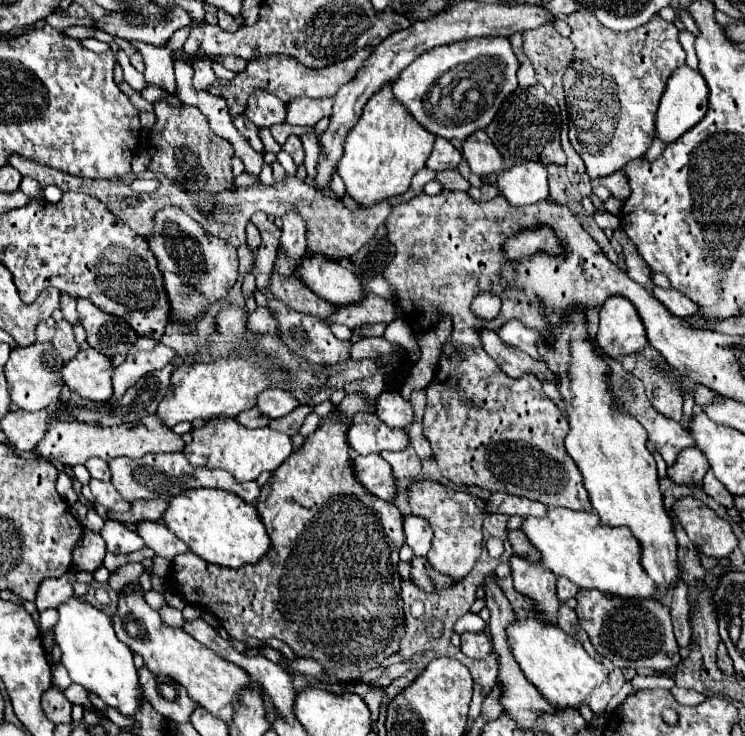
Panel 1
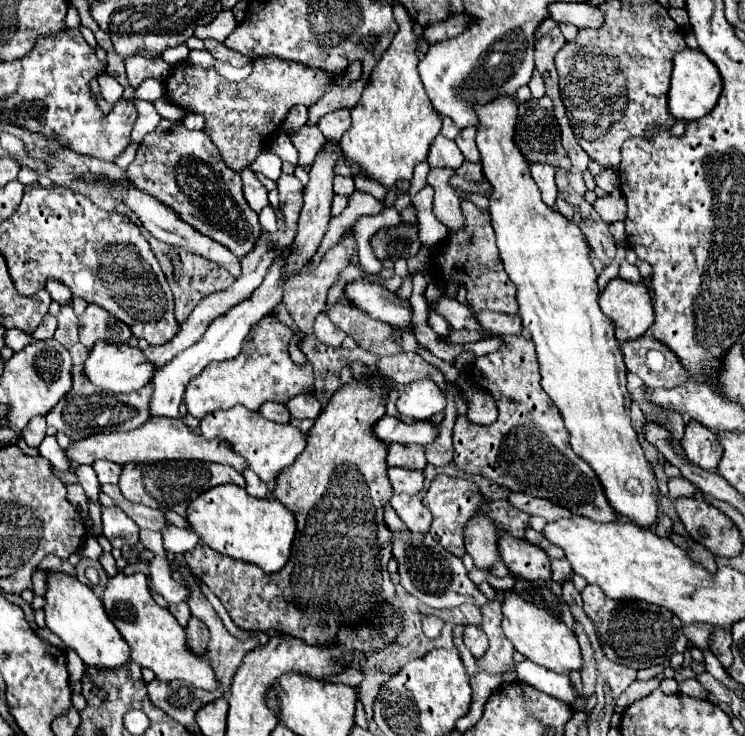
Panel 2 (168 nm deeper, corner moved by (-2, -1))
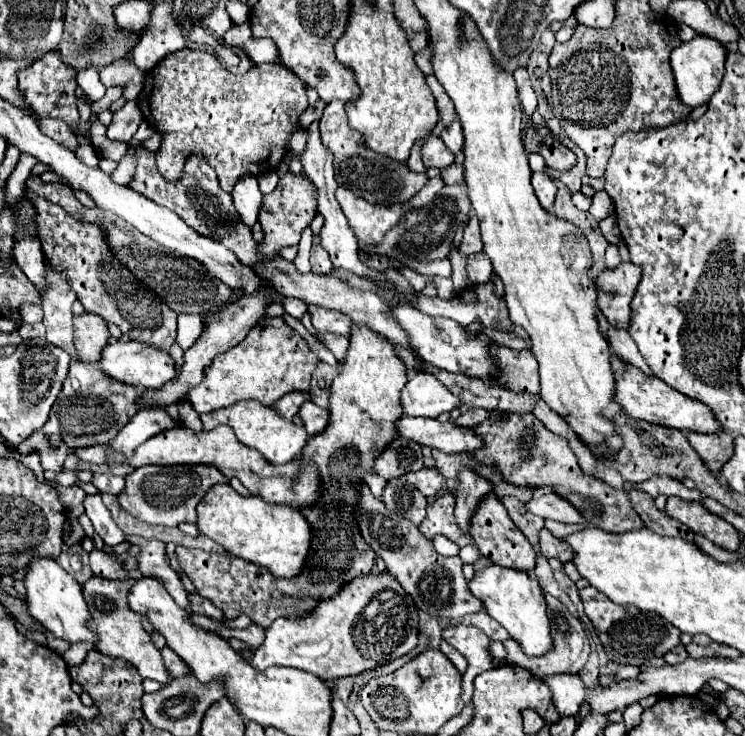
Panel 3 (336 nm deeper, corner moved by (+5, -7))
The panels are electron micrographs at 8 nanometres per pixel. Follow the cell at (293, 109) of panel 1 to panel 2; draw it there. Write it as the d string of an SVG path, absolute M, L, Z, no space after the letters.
M339 108L339 110L333 110L329 114L325 114L321 120L319 120L319 130L323 132L323 136L327 140L333 140L333 142L339 142L343 132L349 128L351 124L351 116L349 116L349 110L347 108Z

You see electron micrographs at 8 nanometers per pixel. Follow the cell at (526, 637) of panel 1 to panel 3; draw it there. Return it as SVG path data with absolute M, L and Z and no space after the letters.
M490 564L474 572L474 578L468 582L468 590L478 600L482 600L488 614L494 620L498 620L516 642L520 642L522 650L528 656L542 656L550 650L552 642L550 642L550 626L546 616L546 600L534 572Z

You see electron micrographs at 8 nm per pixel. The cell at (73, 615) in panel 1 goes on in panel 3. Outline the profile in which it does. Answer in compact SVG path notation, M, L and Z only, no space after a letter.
M34 558L24 576L24 586L26 586L28 612L54 636L64 638L72 644L74 642L96 642L96 638L86 626L90 616L88 616L88 606L82 598L82 588L54 558Z

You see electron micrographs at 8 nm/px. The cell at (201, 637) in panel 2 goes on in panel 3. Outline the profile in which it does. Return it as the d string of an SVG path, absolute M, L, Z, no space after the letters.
M168 646L162 650L162 660L164 660L166 670L172 678L180 678L180 676L186 676L190 672L190 670L186 670L186 666L182 666L182 660L174 652L170 652Z

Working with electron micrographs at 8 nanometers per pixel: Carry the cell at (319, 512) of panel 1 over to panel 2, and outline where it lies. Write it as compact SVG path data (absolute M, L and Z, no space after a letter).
M351 382L341 386L309 430L305 450L289 468L279 472L271 496L277 502L283 502L297 520L293 552L283 570L277 574L265 574L257 566L229 560L205 544L199 544L193 552L185 554L191 572L209 586L209 590L223 602L233 622L243 630L267 632L275 628L301 638L305 644L331 648L337 644L337 632L343 626L361 626L365 620L369 622L371 612L377 606L395 600L395 584L387 572L387 562L393 558L393 536L383 522L385 504L389 504L393 496L393 488L385 476L387 446L371 434L373 424L385 414L381 392L381 384Z

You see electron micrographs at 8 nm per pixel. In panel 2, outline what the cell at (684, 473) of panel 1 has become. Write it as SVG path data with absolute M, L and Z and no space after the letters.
M689 420L685 436L679 444L685 450L687 460L709 472L717 470L717 464L721 460L721 446L717 444L717 438L709 428L701 426L697 420Z

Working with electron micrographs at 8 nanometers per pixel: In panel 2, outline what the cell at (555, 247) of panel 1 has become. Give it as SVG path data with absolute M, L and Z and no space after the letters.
M501 96L487 106L477 106L477 116L477 146L481 152L481 166L485 178L493 186L489 196L491 224L497 236L497 248L505 264L505 272L517 286L519 316L537 348L543 390L549 394L563 416L573 452L595 470L609 506L619 516L629 518L633 524L651 528L657 524L659 516L659 488L655 472L651 470L651 464L639 444L637 430L631 424L631 396L627 392L625 380L627 368L623 362L621 346L615 340L613 322L605 318L597 304L597 274L589 260L589 244L573 222L565 220L565 216L561 216L557 210L551 210L547 204L543 204L541 192L529 176L527 162L513 144L517 104L511 98Z

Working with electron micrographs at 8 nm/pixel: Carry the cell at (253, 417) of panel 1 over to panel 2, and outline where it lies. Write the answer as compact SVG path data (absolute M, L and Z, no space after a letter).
M265 402L265 404L259 408L259 414L261 414L265 420L271 420L271 422L289 422L289 420L291 420L285 404L279 404L279 402Z

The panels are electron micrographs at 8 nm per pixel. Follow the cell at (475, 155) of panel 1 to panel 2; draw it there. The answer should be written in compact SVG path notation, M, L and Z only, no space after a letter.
M469 126L469 128L461 130L461 134L455 138L455 142L457 142L457 146L463 152L467 162L479 164L481 158L479 158L479 150L477 150L477 144L475 144L475 136L477 136L477 128Z

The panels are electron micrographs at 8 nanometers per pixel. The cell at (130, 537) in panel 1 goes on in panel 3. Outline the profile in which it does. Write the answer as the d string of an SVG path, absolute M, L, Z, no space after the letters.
M100 494L94 496L86 496L84 498L84 510L88 514L88 518L92 520L96 534L104 540L104 544L108 546L118 546L122 542L126 542L126 536L122 534L122 530L118 530L118 526L114 524L108 508L104 506Z

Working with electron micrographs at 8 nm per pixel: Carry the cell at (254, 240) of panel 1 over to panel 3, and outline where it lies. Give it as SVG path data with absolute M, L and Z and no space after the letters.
M286 172L272 194L266 194L262 198L262 206L258 212L258 222L262 224L266 240L260 244L264 254L276 254L282 246L294 246L300 242L300 232L312 222L314 214L318 210L318 190L312 184L312 180L300 172L292 174Z

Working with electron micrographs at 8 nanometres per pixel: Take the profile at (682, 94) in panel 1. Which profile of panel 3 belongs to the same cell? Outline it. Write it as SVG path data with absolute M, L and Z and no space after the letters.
M696 34L690 42L682 42L678 48L672 50L672 70L676 76L676 86L678 86L678 96L686 106L696 108L712 98L712 94L718 90L722 76L724 76L724 62L726 62L726 50L724 44L710 38Z

